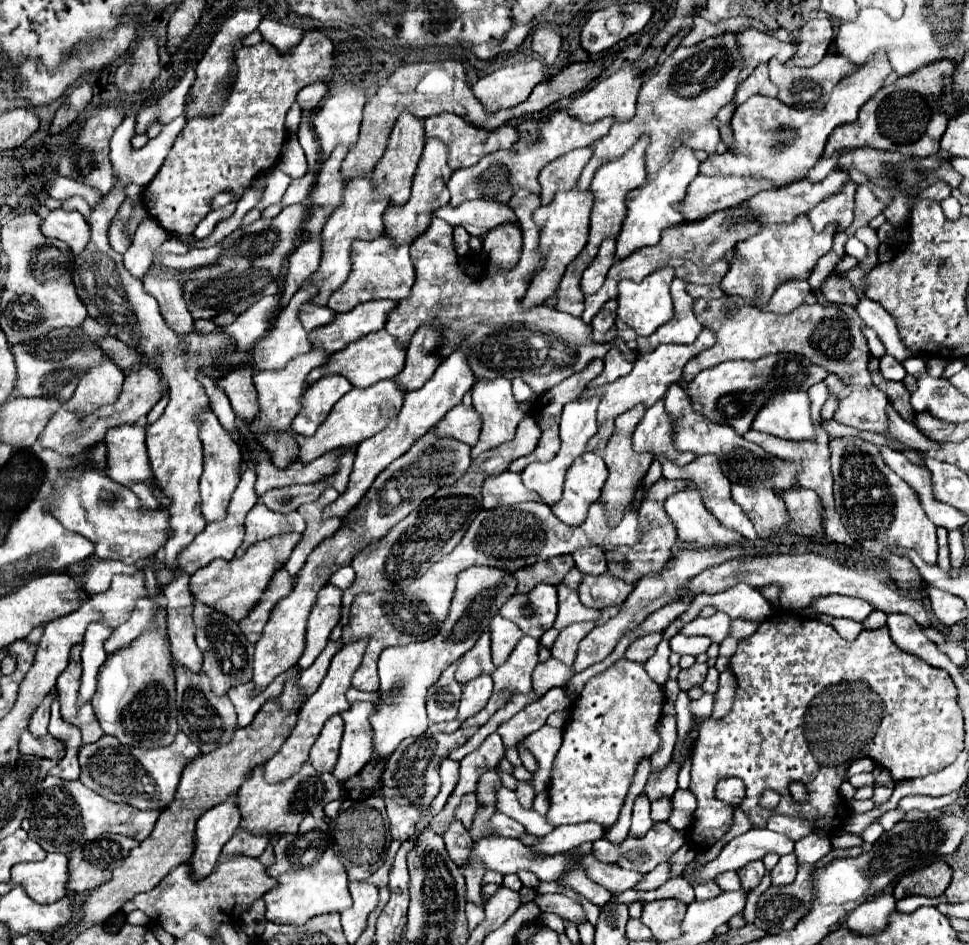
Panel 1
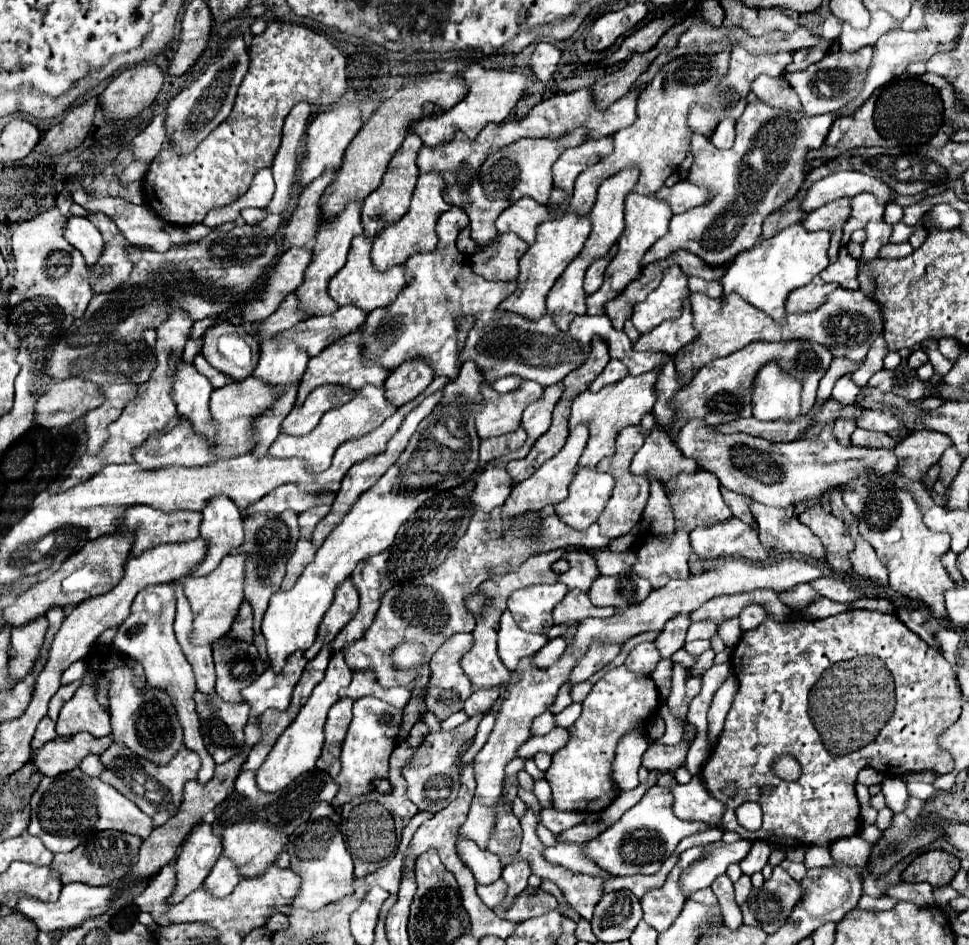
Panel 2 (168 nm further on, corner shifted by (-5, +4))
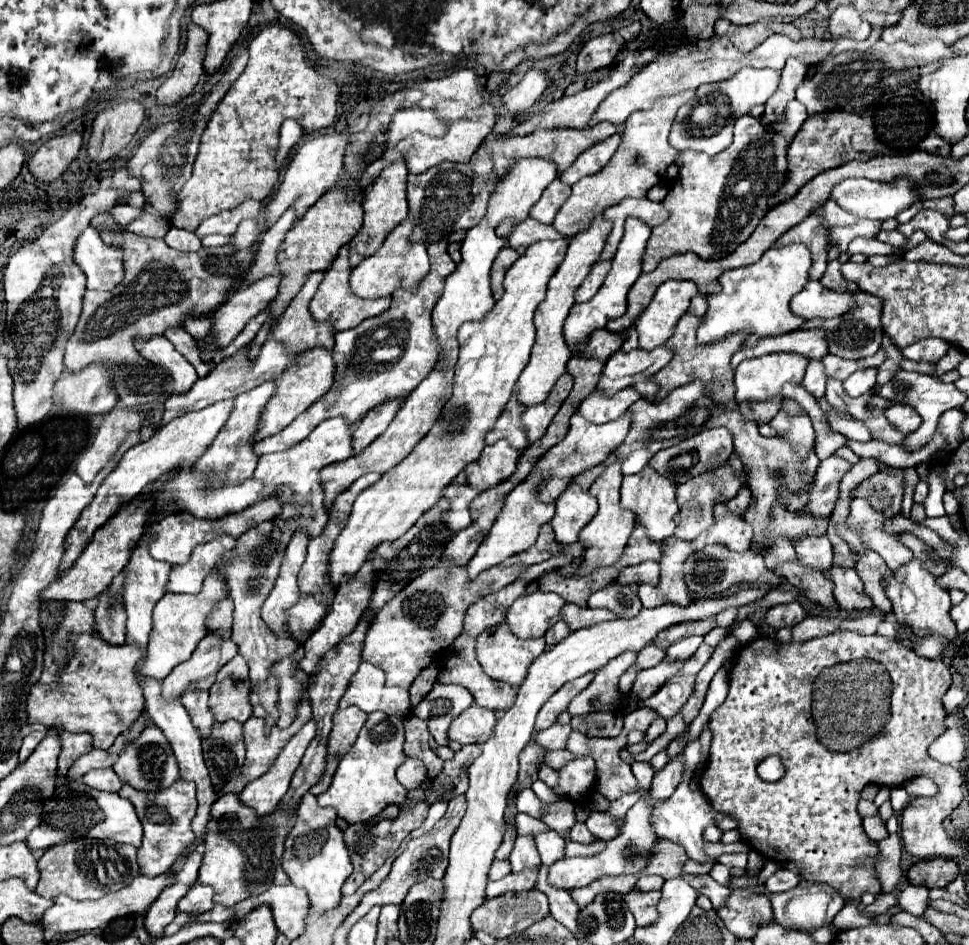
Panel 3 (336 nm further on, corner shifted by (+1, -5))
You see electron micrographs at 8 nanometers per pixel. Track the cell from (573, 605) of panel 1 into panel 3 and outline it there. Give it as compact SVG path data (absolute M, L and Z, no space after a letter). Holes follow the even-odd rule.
M565 603L565 607L561 609L561 619L573 629L581 629L581 627L589 627L593 623L599 621L609 621L615 615L607 609L589 609L589 607L577 607L573 603Z

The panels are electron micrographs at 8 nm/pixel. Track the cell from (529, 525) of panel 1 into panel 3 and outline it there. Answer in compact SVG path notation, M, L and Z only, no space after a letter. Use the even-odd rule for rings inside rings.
M545 523L539 529L539 537L535 541L533 547L529 547L529 551L521 551L513 557L509 557L507 561L503 561L501 565L491 567L487 573L491 573L493 579L485 579L485 573L477 579L469 579L467 577L467 567L453 567L449 561L445 561L441 567L433 567L429 571L425 571L423 575L419 575L417 579L413 579L411 583L407 583L389 603L385 603L385 607L375 615L365 643L363 643L363 661L373 663L375 667L381 667L383 671L387 671L387 685L389 687L401 687L401 689L409 689L409 685L413 683L413 679L433 663L435 655L447 647L451 647L451 643L455 641L455 637L461 635L463 631L463 617L465 611L471 603L475 603L477 599L489 595L491 591L499 591L505 585L513 583L521 571L525 571L525 567L533 565L533 563L541 563L557 553L567 553L573 557L583 557L585 547L581 541L571 543L571 545L561 545L555 539L555 533L551 529L549 523Z

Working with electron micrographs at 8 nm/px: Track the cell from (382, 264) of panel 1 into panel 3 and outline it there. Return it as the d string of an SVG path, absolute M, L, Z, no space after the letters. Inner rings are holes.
M341 247L337 259L333 261L333 265L329 269L329 275L325 275L325 279L321 281L321 287L317 289L317 295L313 297L313 303L309 305L309 309L313 311L313 319L329 319L329 323L333 323L335 331L353 329L359 323L363 323L365 319L371 319L371 317L377 317L377 315L385 313L391 305L391 297L361 299L361 297L353 295L353 291L349 287L349 277L351 277L349 253L347 253L347 247Z

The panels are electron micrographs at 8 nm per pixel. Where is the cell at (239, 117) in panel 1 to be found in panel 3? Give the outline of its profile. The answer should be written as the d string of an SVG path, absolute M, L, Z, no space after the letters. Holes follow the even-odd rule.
M279 25L261 29L249 45L249 63L245 71L239 75L239 79L233 83L233 87L227 91L227 95L221 99L221 103L211 115L209 127L201 137L201 147L193 165L193 173L189 181L183 185L183 189L177 193L175 211L169 215L171 225L179 229L195 231L199 223L211 215L217 215L227 209L235 209L247 199L261 199L261 201L267 199L273 193L279 177L275 167L275 151L279 147L281 123L293 117L301 123L305 133L311 133L313 129L329 127L335 121L337 101L339 101L339 89L335 81L331 81L325 73L309 65L309 61L305 59L305 51L299 43L299 37L291 29Z

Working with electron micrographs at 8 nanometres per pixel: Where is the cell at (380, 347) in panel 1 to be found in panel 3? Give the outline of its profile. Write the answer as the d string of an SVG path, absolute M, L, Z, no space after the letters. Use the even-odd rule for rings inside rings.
M315 347L303 351L301 359L297 359L297 363L293 363L293 367L285 371L285 375L277 377L277 383L281 383L281 387L277 387L277 395L273 395L273 399L269 401L265 415L261 415L261 435L257 437L257 441L285 429L299 413L303 413L311 403L321 399L331 389L333 379L335 379L335 361L331 349Z

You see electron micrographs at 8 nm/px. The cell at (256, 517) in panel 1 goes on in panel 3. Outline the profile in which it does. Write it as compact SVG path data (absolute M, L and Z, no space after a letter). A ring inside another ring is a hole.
M265 521L253 529L249 529L247 533L243 533L237 539L237 547L233 549L233 553L227 553L221 559L221 575L225 575L227 585L229 585L229 595L233 599L233 635L231 639L239 645L239 653L243 655L243 659L249 665L249 679L251 679L251 689L255 689L261 695L261 705L269 711L269 715L265 717L267 727L275 725L277 721L277 681L269 675L269 667L273 663L277 663L277 659L283 659L285 655L293 655L297 651L297 645L291 643L291 639L281 639L277 637L273 631L269 631L269 627L263 623L261 619L261 607L267 599L267 595L271 593L277 575L279 575L279 567L283 561L283 553L277 551L277 541L271 539L275 525L271 521Z

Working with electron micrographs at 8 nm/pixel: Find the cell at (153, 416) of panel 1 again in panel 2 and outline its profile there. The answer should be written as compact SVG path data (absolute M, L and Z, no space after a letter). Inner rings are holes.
M203 338L189 339L186 343L182 360L188 364L193 364L193 360L198 353L201 353L201 348L203 345Z

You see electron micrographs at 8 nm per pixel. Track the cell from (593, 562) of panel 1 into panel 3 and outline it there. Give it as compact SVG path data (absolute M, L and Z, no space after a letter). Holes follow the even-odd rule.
M645 561L635 567L625 567L623 573L617 577L619 583L659 583L659 563L657 561Z

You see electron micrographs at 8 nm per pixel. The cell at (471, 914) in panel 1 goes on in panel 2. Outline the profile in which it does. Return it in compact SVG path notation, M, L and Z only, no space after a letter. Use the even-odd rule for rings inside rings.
M503 878L495 880L493 884L485 884L485 886L477 886L477 894L481 896L481 900L493 908L503 900L503 894L507 892L507 884L503 882Z

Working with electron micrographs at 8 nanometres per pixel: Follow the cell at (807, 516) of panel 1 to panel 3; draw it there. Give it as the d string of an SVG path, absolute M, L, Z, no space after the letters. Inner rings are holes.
M831 565L825 571L825 575L829 575L829 579L835 585L833 595L835 595L835 601L839 603L839 607L843 607L845 611L871 609L873 607L871 599L863 591L863 583L861 583L861 579L859 579L855 569Z

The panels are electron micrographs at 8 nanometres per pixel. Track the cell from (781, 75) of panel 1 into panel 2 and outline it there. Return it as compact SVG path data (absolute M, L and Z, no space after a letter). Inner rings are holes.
M865 46L853 54L829 52L823 60L811 64L803 72L785 74L791 88L801 98L803 112L811 114L811 116L819 116L819 114L839 110L843 104L851 102L851 98L855 94L859 94L859 86L863 86L863 74L867 72L867 66L871 66L871 54L873 54L873 46Z

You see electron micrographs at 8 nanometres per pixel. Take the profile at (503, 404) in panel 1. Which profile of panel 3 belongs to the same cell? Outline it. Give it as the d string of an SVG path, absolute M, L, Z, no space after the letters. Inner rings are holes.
M499 441L497 447L485 447L481 457L465 467L469 485L485 491L497 487L501 481L509 479L515 473L521 451L513 449L507 441Z

